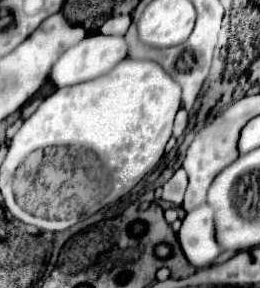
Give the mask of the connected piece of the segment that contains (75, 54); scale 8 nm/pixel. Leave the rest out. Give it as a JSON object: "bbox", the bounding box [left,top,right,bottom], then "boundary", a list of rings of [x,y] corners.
{"bbox":[50,34,126,88],"boundary":[[[90,34],[86,36],[82,42],[78,42],[76,46],[68,48],[60,60],[54,64],[52,68],[52,74],[50,74],[50,80],[58,86],[58,88],[64,88],[64,86],[72,86],[72,84],[80,84],[80,82],[88,82],[88,80],[94,80],[102,74],[108,74],[120,60],[126,58],[126,40],[124,36],[104,36],[104,34]]]}

